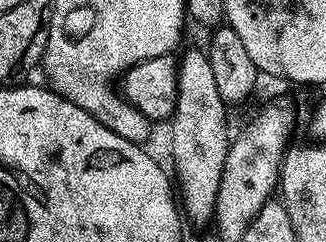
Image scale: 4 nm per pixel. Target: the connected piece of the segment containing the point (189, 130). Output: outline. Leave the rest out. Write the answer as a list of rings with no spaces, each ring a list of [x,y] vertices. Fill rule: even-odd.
[[[202,47],[199,48],[191,48],[188,50],[187,53],[184,54],[184,56],[182,57],[181,55],[178,57],[177,60],[177,91],[175,94],[175,111],[169,121],[169,127],[171,127],[171,160],[173,163],[175,163],[175,172],[174,175],[177,177],[178,180],[178,176],[179,175],[179,180],[181,182],[181,188],[183,190],[183,196],[181,198],[182,203],[183,203],[183,208],[187,217],[188,216],[197,224],[211,224],[212,221],[214,221],[215,218],[215,207],[217,206],[217,190],[219,189],[219,187],[221,186],[221,174],[223,173],[223,171],[225,170],[225,158],[227,157],[227,152],[228,150],[231,149],[231,141],[233,139],[232,133],[227,133],[227,110],[229,110],[228,105],[225,103],[225,101],[223,101],[223,99],[221,98],[221,94],[217,94],[217,82],[215,81],[215,79],[213,79],[213,66],[209,66],[209,58],[207,57],[206,51],[204,51],[204,49]]]

